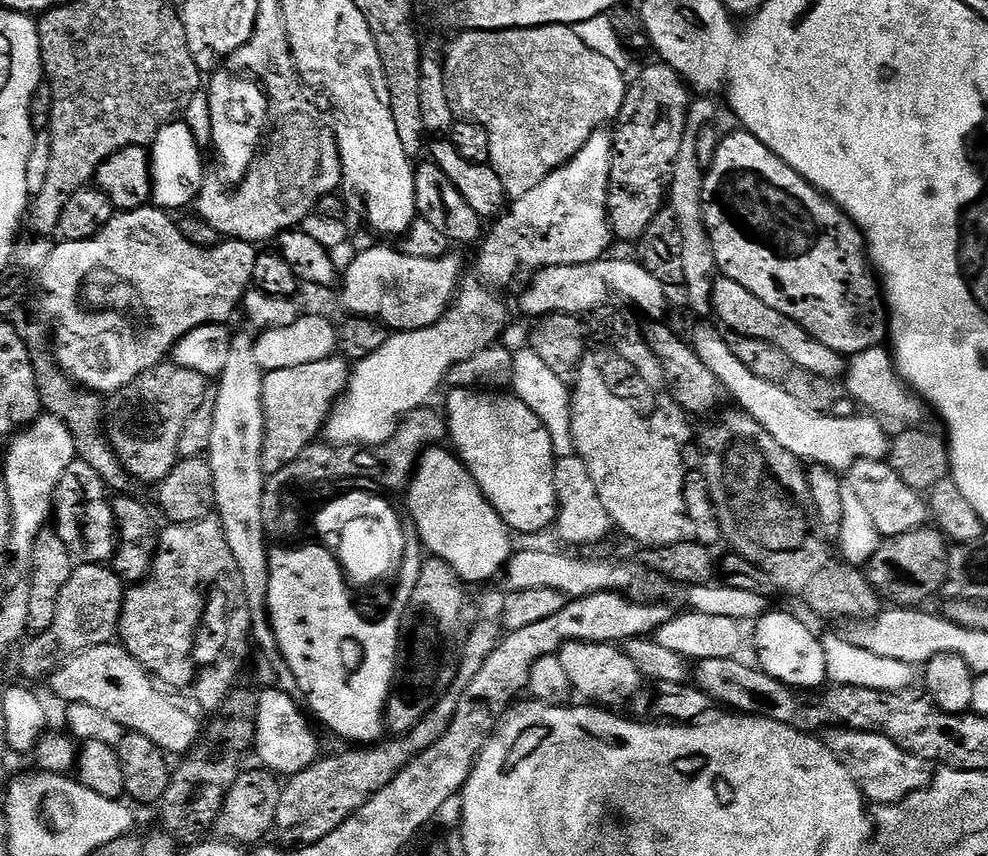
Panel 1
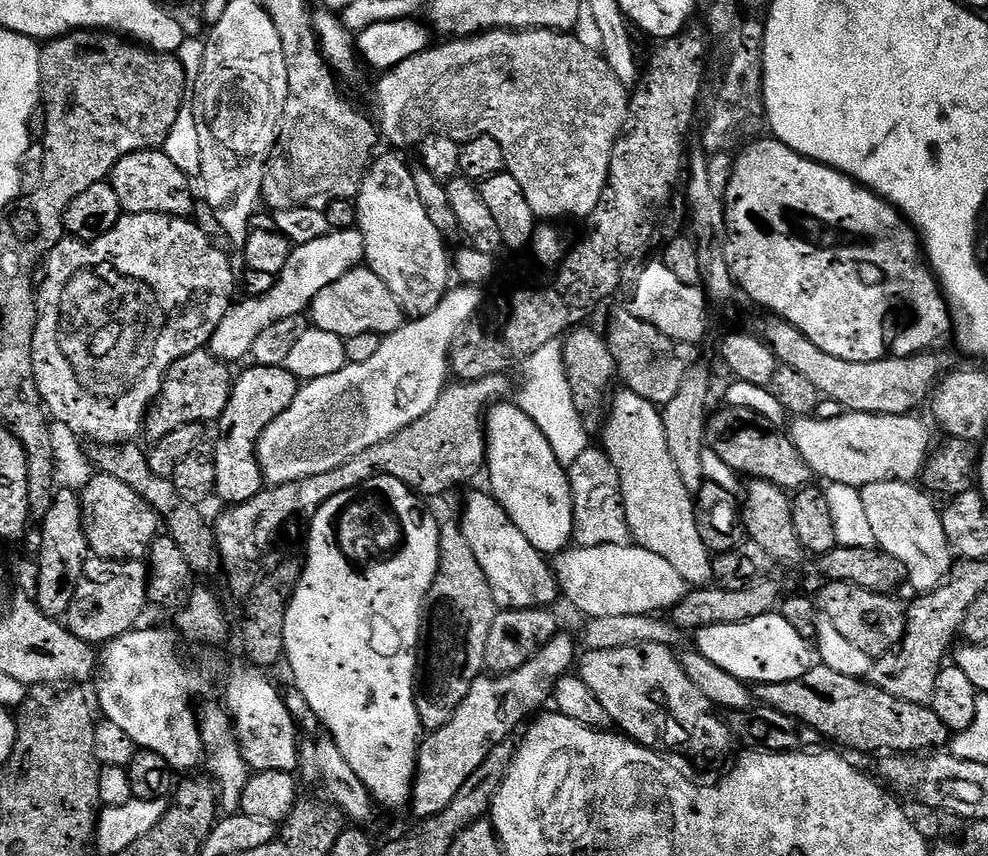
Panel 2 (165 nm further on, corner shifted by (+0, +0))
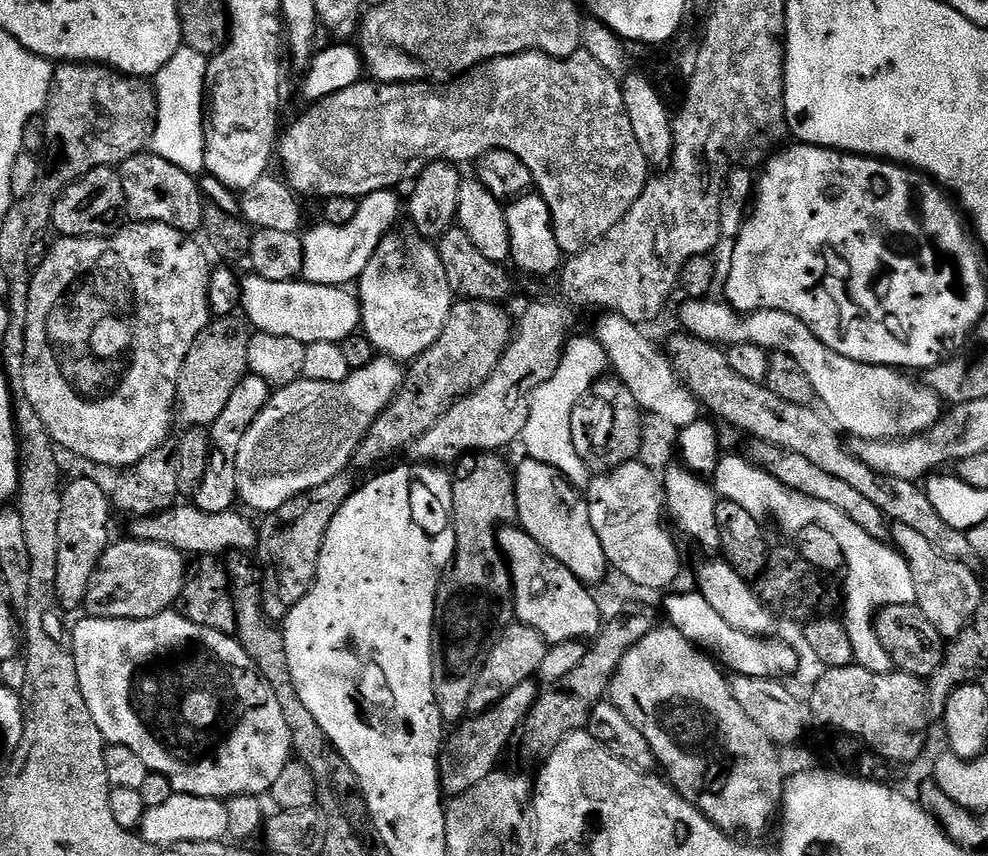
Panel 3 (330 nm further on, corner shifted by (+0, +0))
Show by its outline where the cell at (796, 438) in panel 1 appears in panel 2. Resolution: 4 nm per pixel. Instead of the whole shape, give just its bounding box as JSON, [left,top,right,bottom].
[790,411,933,488]

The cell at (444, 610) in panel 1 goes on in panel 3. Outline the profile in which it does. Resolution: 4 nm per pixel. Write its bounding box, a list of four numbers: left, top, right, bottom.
[432,451,517,722]

